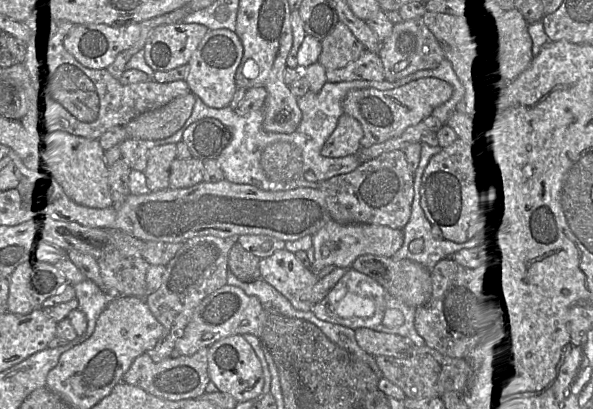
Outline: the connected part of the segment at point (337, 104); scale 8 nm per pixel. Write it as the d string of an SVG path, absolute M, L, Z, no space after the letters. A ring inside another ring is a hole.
M352 80L332 83L327 81L320 92L308 91L297 99L302 111L302 120L298 128L289 134L267 132L263 128L263 109L251 112L247 116L240 116L229 106L213 108L196 98L191 116L183 127L174 135L149 142L150 147L166 144L177 144L182 140L184 131L196 121L203 118L219 120L229 131L230 140L217 158L217 162L224 172L224 179L237 183L249 184L266 191L283 191L299 187L318 189L321 182L334 176L347 174L354 171L362 163L357 154L344 157L325 157L321 150L335 130L339 117L344 113L343 101L350 90L375 88L389 90L395 87L395 82ZM311 170L316 176L316 181L305 179L305 173Z

